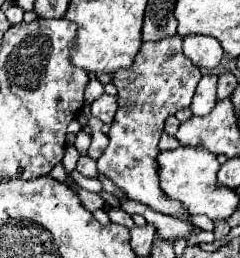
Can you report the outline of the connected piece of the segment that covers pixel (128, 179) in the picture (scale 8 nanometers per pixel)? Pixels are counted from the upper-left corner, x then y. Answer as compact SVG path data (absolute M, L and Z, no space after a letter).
M174 34L156 42L144 42L136 62L128 70L118 70L114 74L114 86L118 88L118 112L108 132L110 144L104 154L98 158L98 172L108 176L126 196L148 204L152 210L180 218L186 224L192 224L192 214L180 204L170 200L160 188L158 178L158 140L164 130L164 120L188 108L194 96L194 90L202 78L198 66L188 62L182 54L182 36Z

